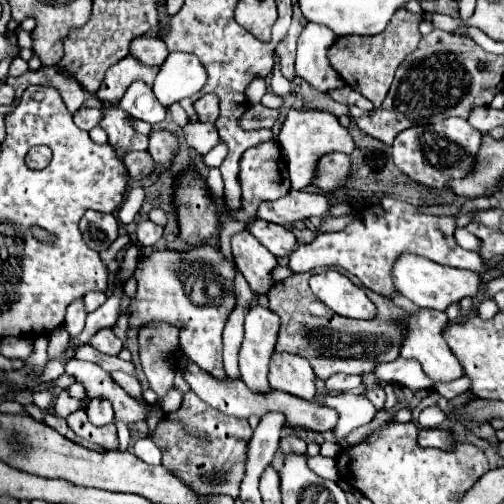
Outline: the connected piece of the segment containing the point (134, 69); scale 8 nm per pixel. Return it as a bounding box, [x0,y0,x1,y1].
[96,55,158,103]

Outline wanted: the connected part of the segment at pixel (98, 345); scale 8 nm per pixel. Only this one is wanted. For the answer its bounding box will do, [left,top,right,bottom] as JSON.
[90,327,122,355]

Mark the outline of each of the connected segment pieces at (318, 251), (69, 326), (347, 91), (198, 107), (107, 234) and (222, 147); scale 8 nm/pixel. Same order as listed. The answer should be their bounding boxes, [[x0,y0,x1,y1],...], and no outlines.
[[288,197,484,297],[64,297,86,337],[330,85,374,111],[194,93,218,121],[80,209,118,251],[204,141,228,167]]

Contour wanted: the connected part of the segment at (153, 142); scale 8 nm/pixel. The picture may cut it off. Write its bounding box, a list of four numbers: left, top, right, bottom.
[148,131,178,165]

